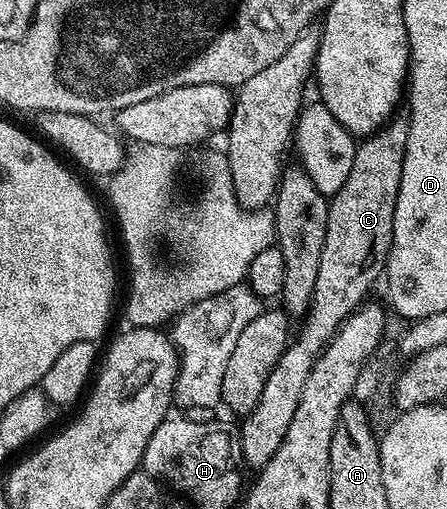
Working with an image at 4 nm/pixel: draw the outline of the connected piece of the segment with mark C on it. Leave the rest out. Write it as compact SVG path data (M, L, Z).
M392 118L387 121L386 124L383 125L383 127L377 129L376 132L374 132L371 136L364 136L362 139L358 141L357 147L355 149L355 153L353 154L353 170L349 170L349 178L345 178L345 186L341 186L341 190L337 190L337 194L333 197L330 197L328 206L327 206L327 225L325 226L325 246L321 246L321 266L317 270L317 286L313 286L313 298L311 299L311 305L309 306L309 310L307 311L307 315L302 317L301 324L303 324L303 329L300 330L299 333L294 333L293 339L288 343L287 349L283 351L281 354L281 358L277 362L277 366L273 366L273 374L269 374L269 379L265 382L265 390L261 390L261 398L257 402L257 406L253 406L253 410L248 416L242 417L241 423L243 424L241 426L238 425L237 431L239 433L239 441L241 442L241 450L243 451L243 458L244 461L248 465L251 464L253 466L252 469L258 470L263 467L263 465L267 464L269 462L269 458L273 458L273 454L277 454L277 446L281 446L281 442L285 438L285 430L289 430L289 422L293 422L293 414L297 411L297 402L301 402L301 390L305 390L305 381L309 379L309 370L314 366L315 359L320 356L320 354L323 352L323 349L327 347L328 344L331 343L331 340L335 337L335 333L338 332L339 327L343 325L344 320L347 319L348 316L351 315L352 312L355 311L356 308L360 307L368 299L367 291L370 290L371 287L374 286L375 283L380 283L381 277L384 275L385 269L387 267L387 259L389 258L389 250L391 249L391 243L393 242L393 210L397 206L397 190L401 186L401 170L403 169L403 163L405 162L405 142L409 138L409 126L407 125L406 119L403 118Z

